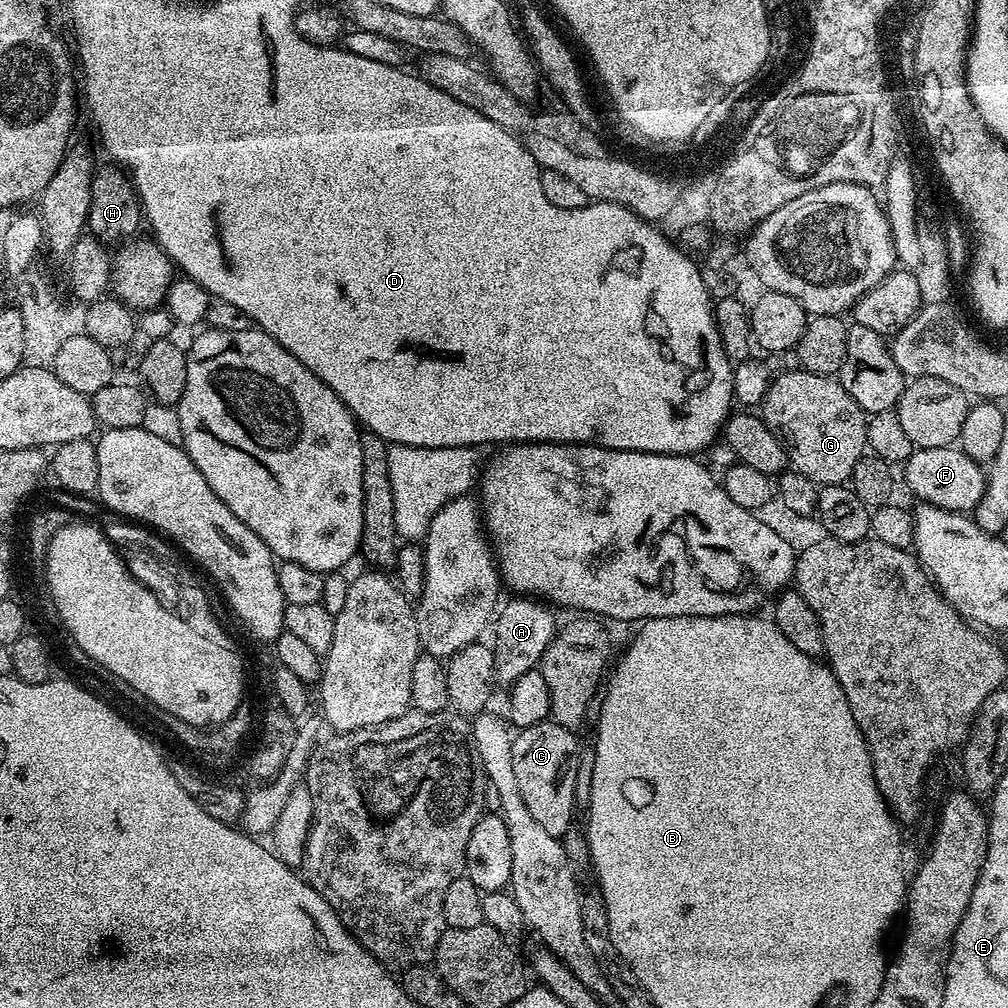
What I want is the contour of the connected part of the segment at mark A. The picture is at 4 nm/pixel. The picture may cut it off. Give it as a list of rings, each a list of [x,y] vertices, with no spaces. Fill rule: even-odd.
[[[536,598],[512,599],[516,600],[510,601],[505,608],[503,605],[494,616],[494,670],[497,681],[504,686],[510,686],[515,680],[522,678],[522,674],[533,671],[539,665],[546,646],[550,646],[558,631],[557,613],[547,603]]]

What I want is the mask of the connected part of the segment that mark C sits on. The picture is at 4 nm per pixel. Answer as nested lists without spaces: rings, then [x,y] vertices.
[[[549,718],[541,724],[519,729],[512,742],[514,778],[518,778],[518,790],[522,790],[522,802],[526,810],[534,814],[534,822],[538,822],[547,833],[561,838],[574,824],[572,811],[576,808],[576,779],[580,776],[580,744],[576,741],[576,735],[573,729],[557,724]]]

